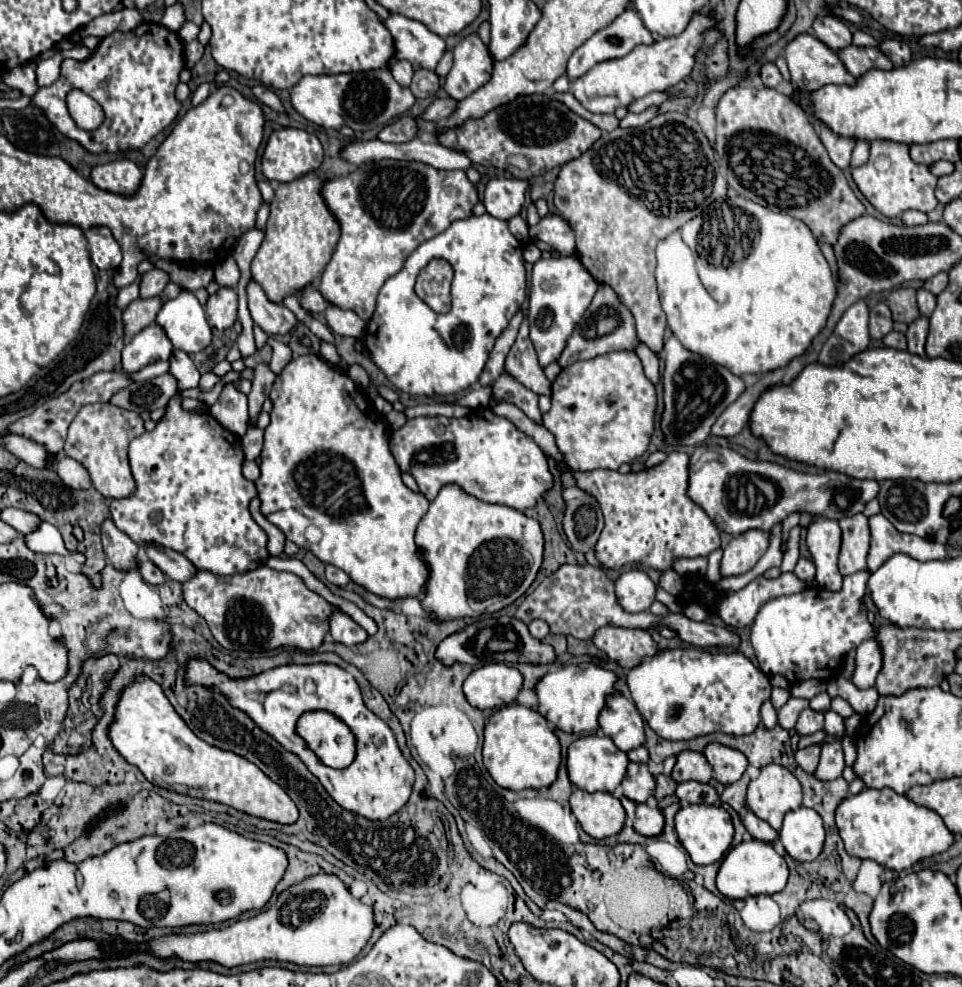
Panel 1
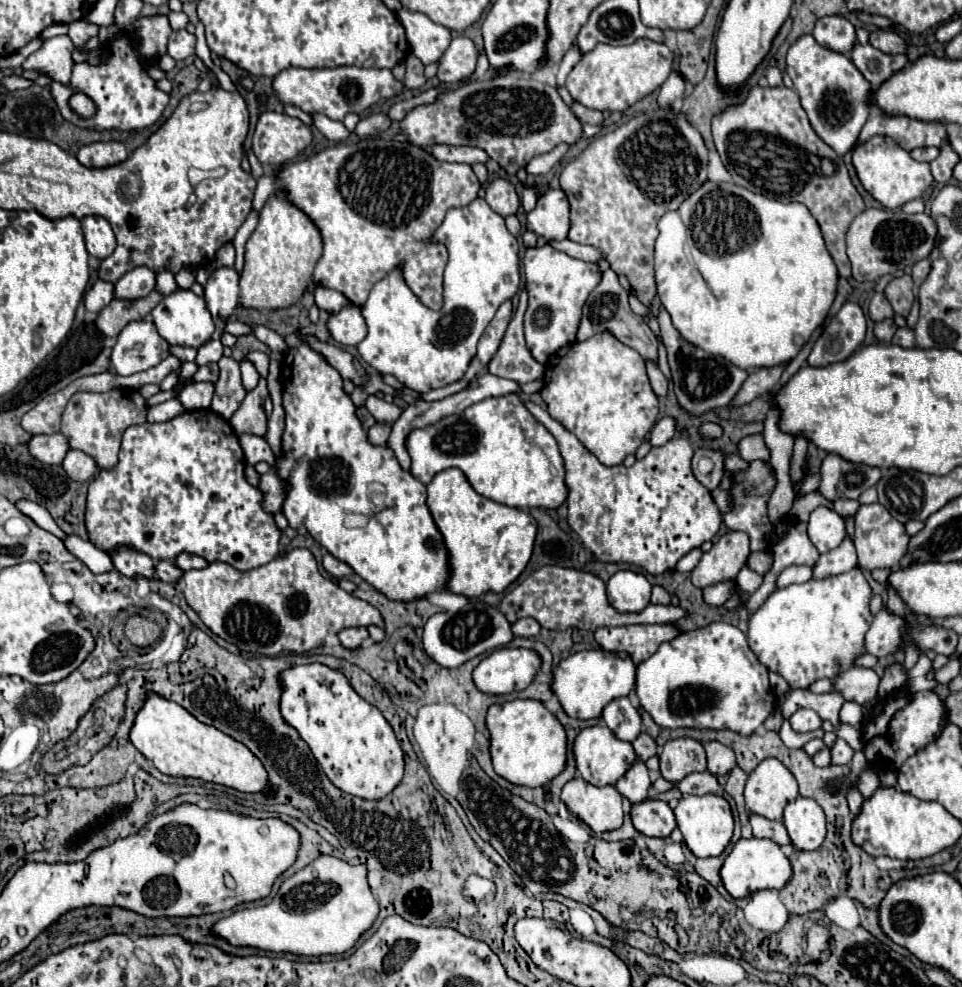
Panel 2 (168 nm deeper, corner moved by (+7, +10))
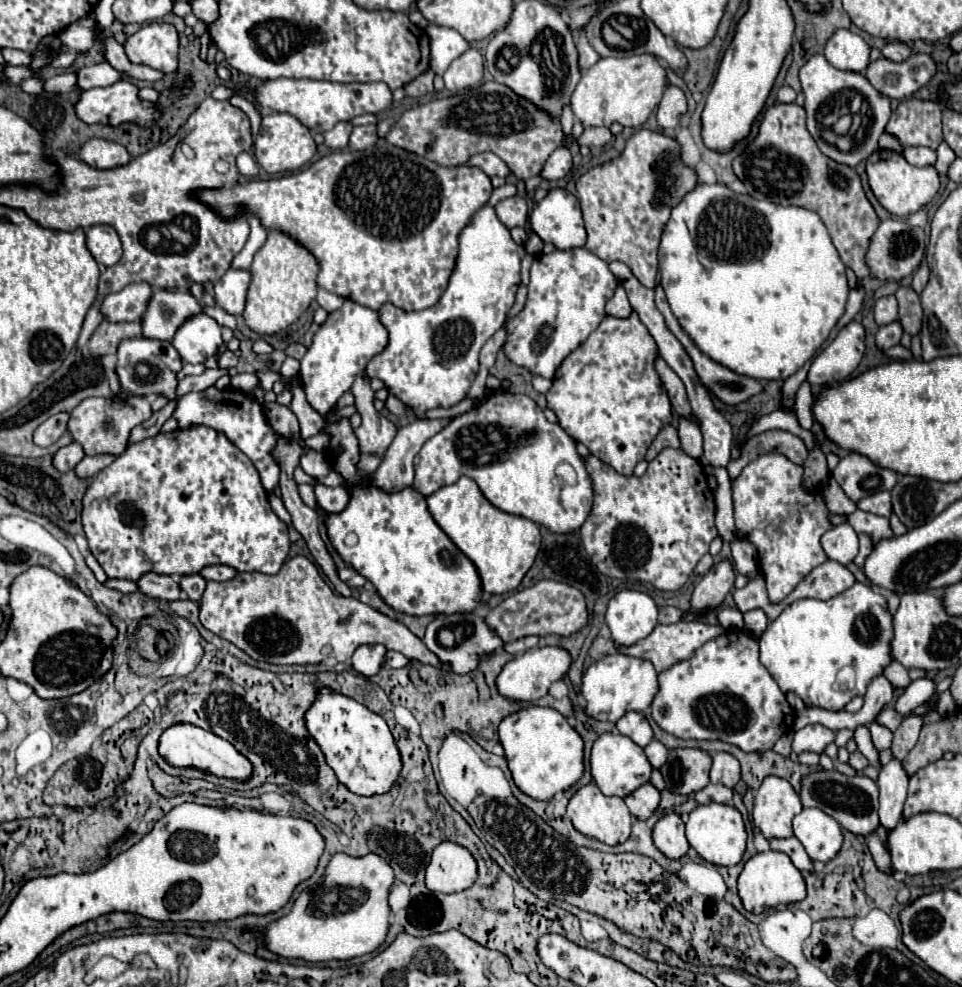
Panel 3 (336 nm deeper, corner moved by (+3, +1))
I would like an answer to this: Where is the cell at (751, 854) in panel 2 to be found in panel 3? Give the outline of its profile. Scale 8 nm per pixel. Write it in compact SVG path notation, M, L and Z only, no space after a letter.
M767 851L767 853L757 853L755 857L751 857L745 867L743 873L739 875L739 897L743 901L743 907L751 913L763 913L771 907L777 907L781 903L797 903L805 899L805 881L801 871L793 865L793 861L779 851Z

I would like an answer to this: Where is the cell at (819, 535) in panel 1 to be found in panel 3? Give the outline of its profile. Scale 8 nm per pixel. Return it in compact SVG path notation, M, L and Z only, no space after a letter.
M843 523L843 525L837 525L833 529L829 529L823 537L821 537L821 545L827 553L829 559L841 563L841 565L847 565L851 563L857 553L859 553L859 541L857 541L857 533L851 525Z

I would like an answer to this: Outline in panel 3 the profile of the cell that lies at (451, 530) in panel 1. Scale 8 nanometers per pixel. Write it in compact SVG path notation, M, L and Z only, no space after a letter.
M461 477L457 483L429 495L427 509L449 539L477 565L485 593L509 593L517 589L533 565L541 543L539 527L531 519L505 513L491 505L479 485L469 477Z

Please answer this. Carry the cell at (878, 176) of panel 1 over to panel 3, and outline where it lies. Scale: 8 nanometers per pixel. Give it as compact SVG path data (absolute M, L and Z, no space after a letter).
M875 151L867 159L867 175L877 201L895 217L907 217L923 209L939 191L939 173L935 171L935 167L913 167L901 153L893 151Z

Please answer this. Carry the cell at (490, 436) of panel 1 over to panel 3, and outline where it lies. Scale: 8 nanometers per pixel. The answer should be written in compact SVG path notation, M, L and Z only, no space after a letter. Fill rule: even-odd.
M497 389L497 393L477 405L453 417L437 435L423 443L413 461L415 483L411 487L429 497L437 489L453 485L461 475L467 475L501 511L527 517L555 533L579 531L593 505L593 483L575 441L557 423L549 423L527 395ZM561 461L575 467L579 477L575 487L563 485L561 477L555 475L555 467Z

